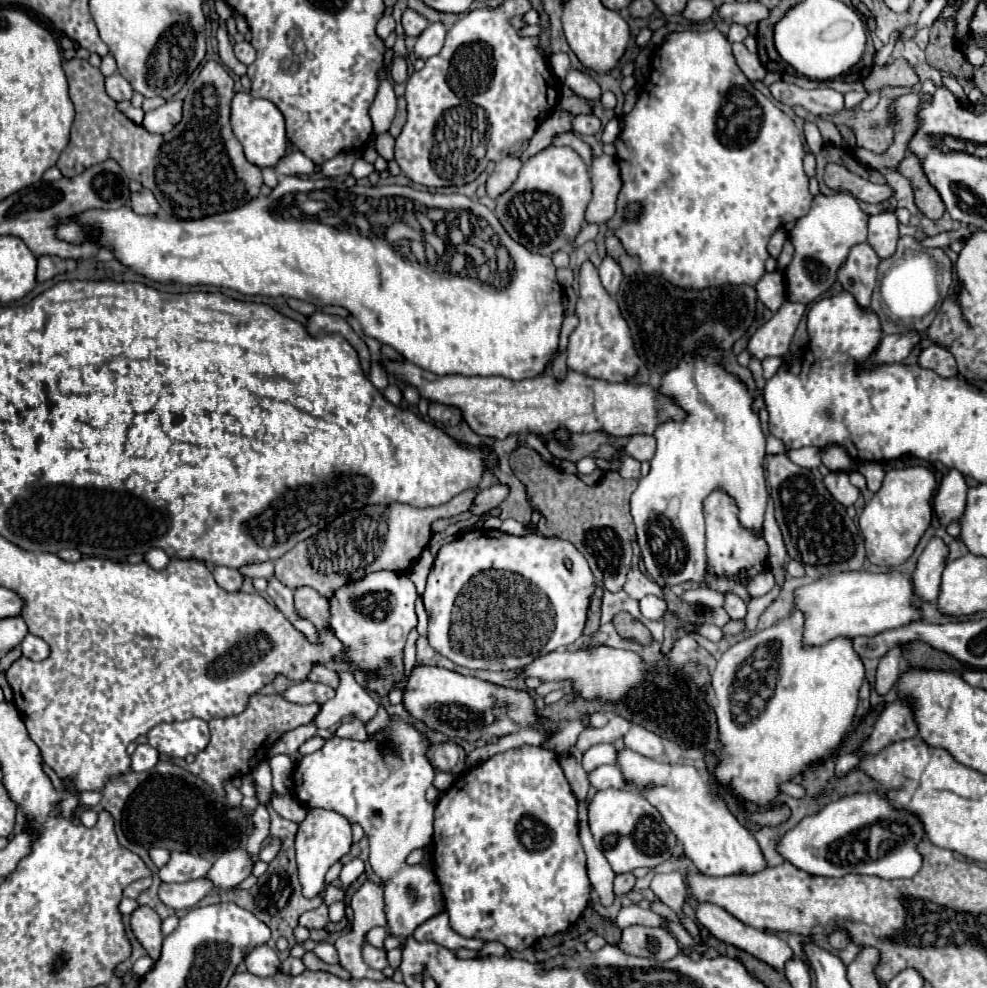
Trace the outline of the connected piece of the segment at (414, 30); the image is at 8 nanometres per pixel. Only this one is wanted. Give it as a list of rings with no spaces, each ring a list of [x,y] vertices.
[[[407,9],[407,11],[403,13],[403,29],[405,29],[405,35],[417,37],[417,35],[421,35],[421,31],[423,31],[427,25],[429,25],[429,21],[427,21],[423,15],[419,15],[417,11]]]

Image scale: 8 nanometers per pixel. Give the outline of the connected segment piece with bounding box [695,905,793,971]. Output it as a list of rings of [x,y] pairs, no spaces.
[[[699,905],[699,909],[695,909],[695,911],[697,911],[697,921],[699,921],[701,925],[705,925],[717,939],[721,939],[721,941],[725,941],[725,943],[729,943],[729,945],[735,945],[737,949],[743,949],[743,951],[751,953],[753,957],[761,959],[763,963],[771,965],[771,967],[777,969],[777,971],[783,971],[785,963],[787,963],[789,959],[793,959],[791,947],[789,947],[781,937],[777,937],[775,933],[761,931],[761,929],[749,927],[749,925],[743,925],[739,919],[731,917],[731,913],[727,913],[725,909],[719,909],[717,905]]]

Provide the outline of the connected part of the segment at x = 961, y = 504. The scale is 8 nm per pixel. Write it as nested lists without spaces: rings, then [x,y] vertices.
[[[951,469],[939,483],[939,489],[933,497],[933,509],[941,521],[941,525],[949,525],[953,519],[959,519],[965,509],[965,497],[967,497],[967,483],[965,477]]]

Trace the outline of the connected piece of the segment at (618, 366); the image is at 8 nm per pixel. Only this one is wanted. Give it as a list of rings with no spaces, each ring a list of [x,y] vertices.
[[[585,261],[579,269],[579,299],[575,315],[579,323],[569,335],[567,367],[581,375],[605,379],[609,383],[627,383],[631,377],[635,377],[643,361],[635,351],[631,329],[621,315],[617,299],[611,297],[601,285],[599,271],[591,261]]]

